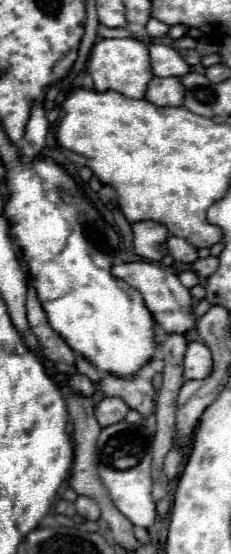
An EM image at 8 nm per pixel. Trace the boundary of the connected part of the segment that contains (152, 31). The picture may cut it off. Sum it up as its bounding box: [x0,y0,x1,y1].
[146,19,170,37]

